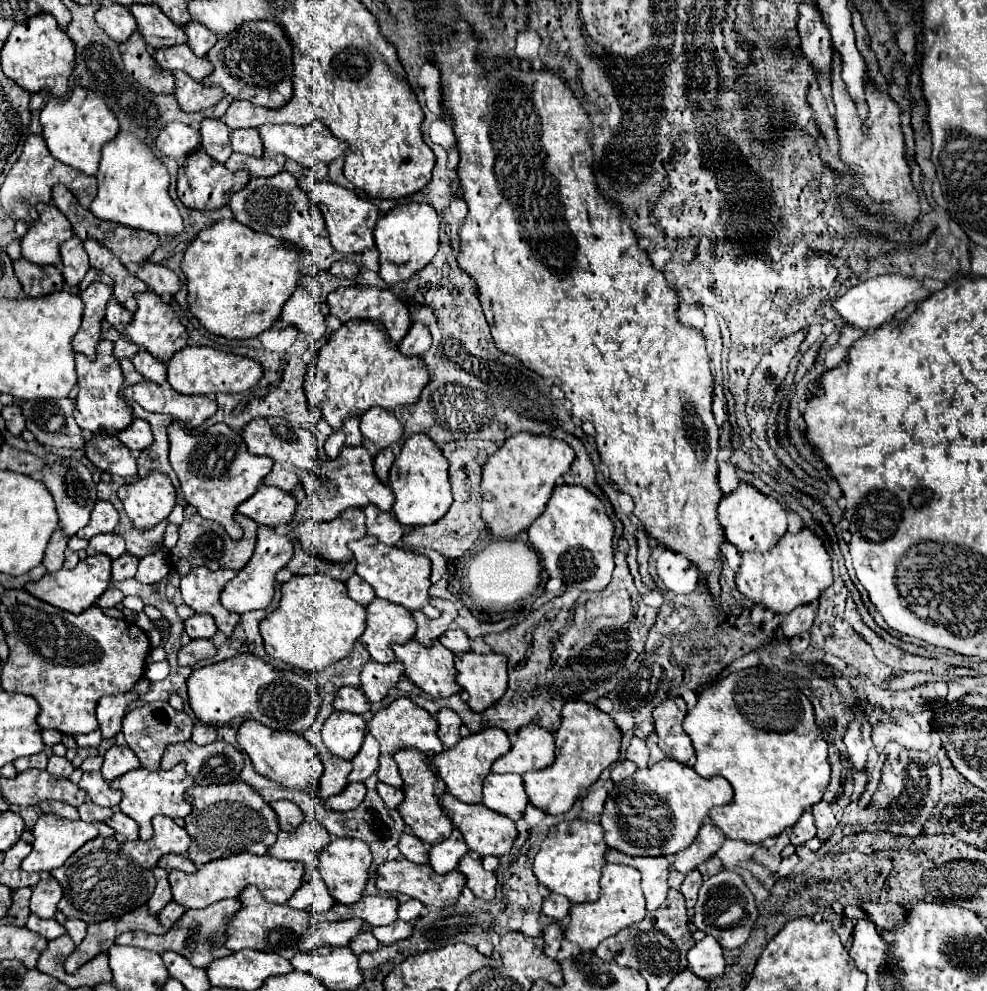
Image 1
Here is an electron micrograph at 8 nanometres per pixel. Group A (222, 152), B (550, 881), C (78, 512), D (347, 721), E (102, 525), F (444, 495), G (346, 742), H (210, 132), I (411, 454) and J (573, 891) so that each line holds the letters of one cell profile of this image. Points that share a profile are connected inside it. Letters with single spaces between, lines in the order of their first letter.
A H
B J
C
D G
E
F I

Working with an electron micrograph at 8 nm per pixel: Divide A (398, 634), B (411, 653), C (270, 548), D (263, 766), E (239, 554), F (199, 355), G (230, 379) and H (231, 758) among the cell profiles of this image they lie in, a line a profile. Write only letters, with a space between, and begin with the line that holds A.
A
B
C
D
E
F G
H

